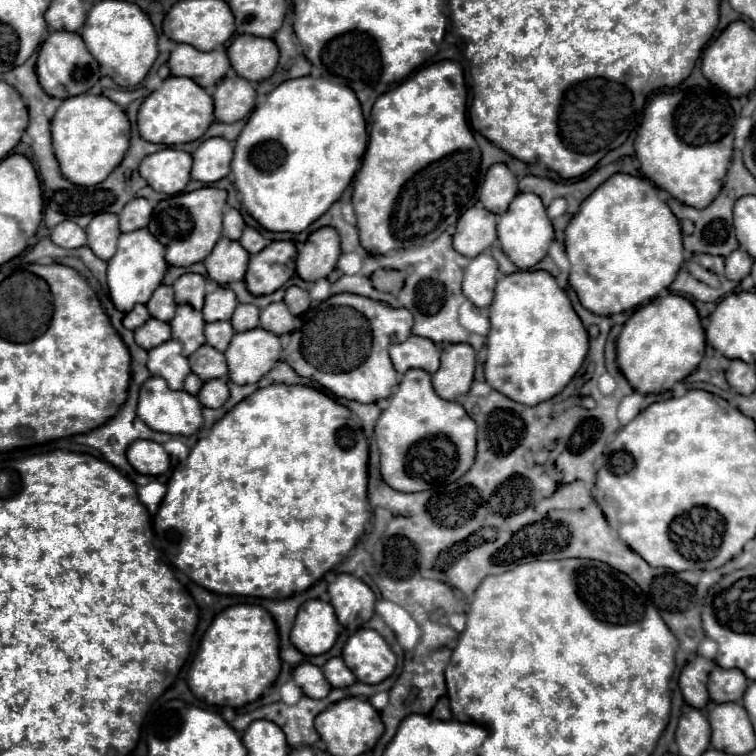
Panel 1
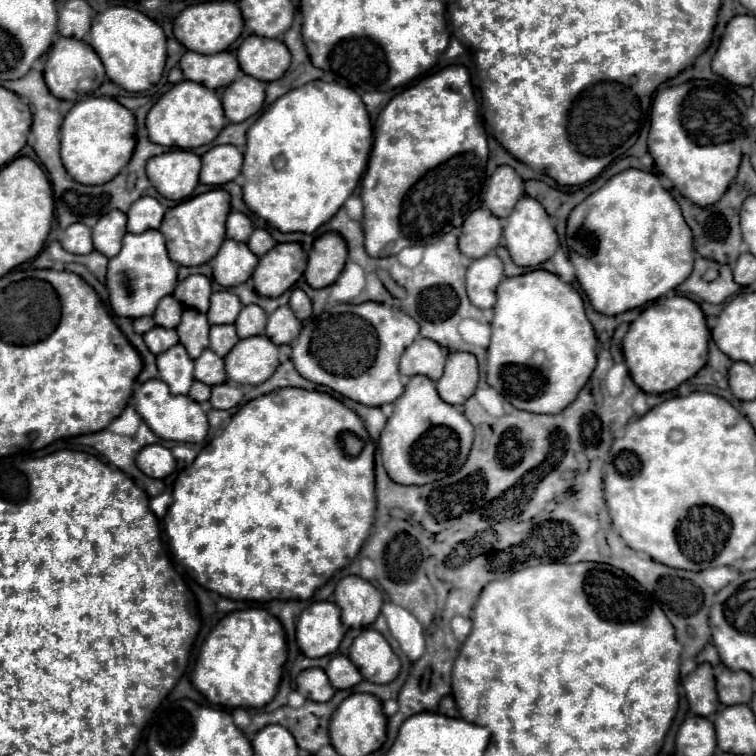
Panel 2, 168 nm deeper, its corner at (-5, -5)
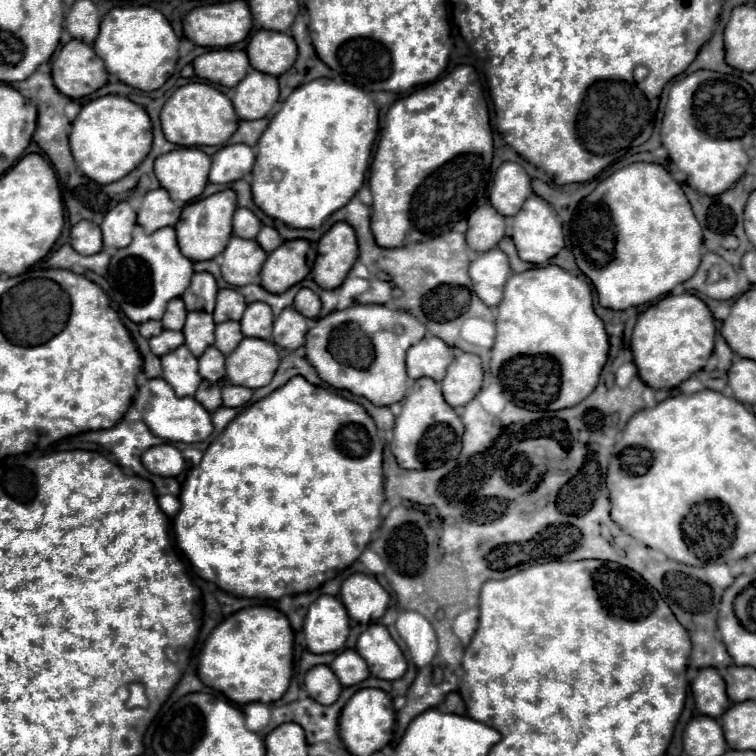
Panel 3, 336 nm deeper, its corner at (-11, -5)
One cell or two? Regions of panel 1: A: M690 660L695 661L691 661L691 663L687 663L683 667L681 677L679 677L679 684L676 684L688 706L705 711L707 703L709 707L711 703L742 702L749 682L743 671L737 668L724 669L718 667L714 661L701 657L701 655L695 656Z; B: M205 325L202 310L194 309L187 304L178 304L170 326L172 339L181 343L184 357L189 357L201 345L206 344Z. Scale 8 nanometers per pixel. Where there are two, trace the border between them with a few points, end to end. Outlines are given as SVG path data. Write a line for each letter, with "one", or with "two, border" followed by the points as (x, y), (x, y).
A: two, border (715, 665), (710, 670), (707, 678), (707, 692), (711, 702)
B: one

